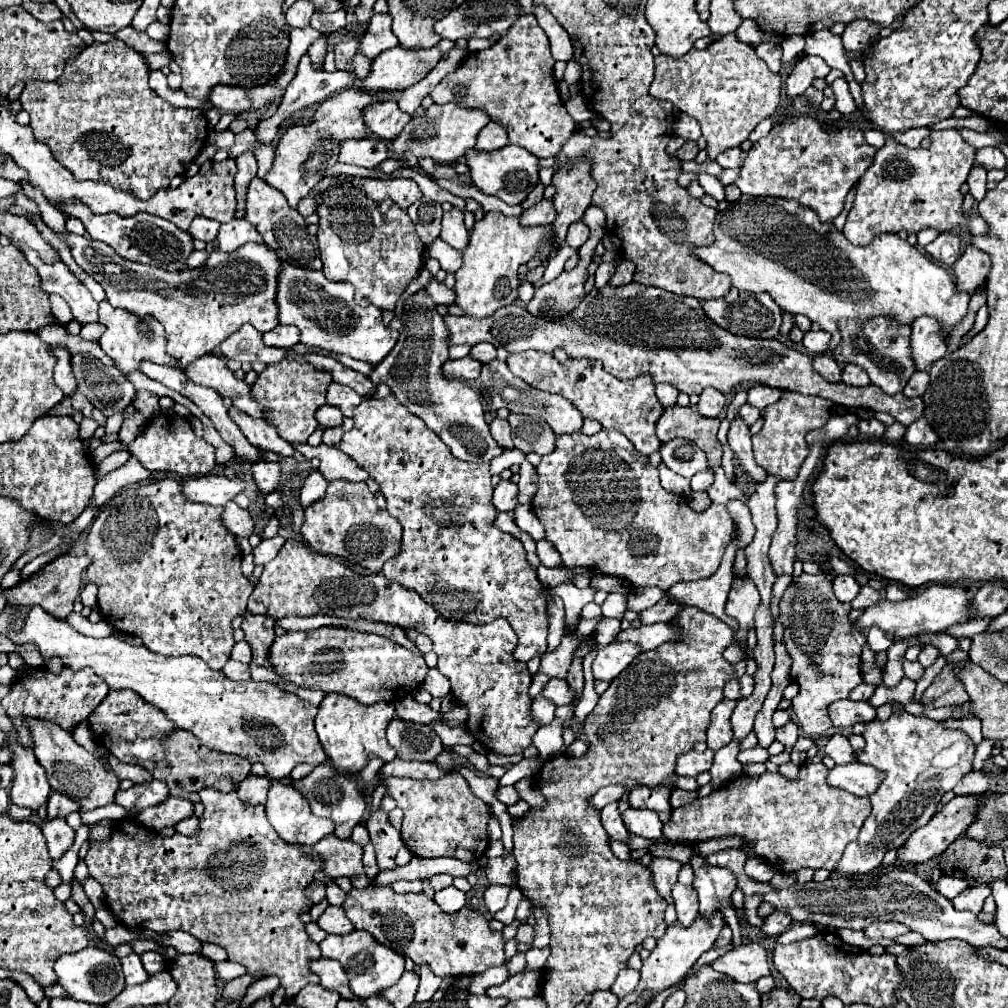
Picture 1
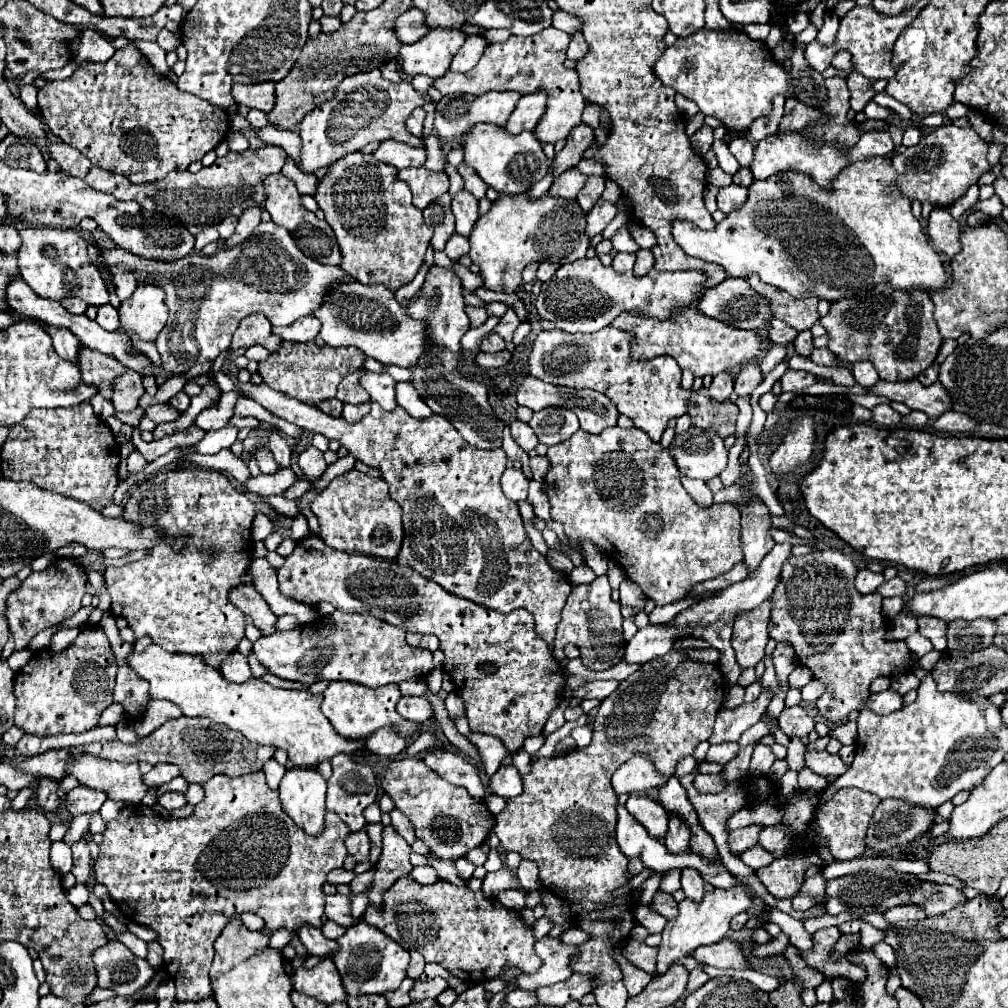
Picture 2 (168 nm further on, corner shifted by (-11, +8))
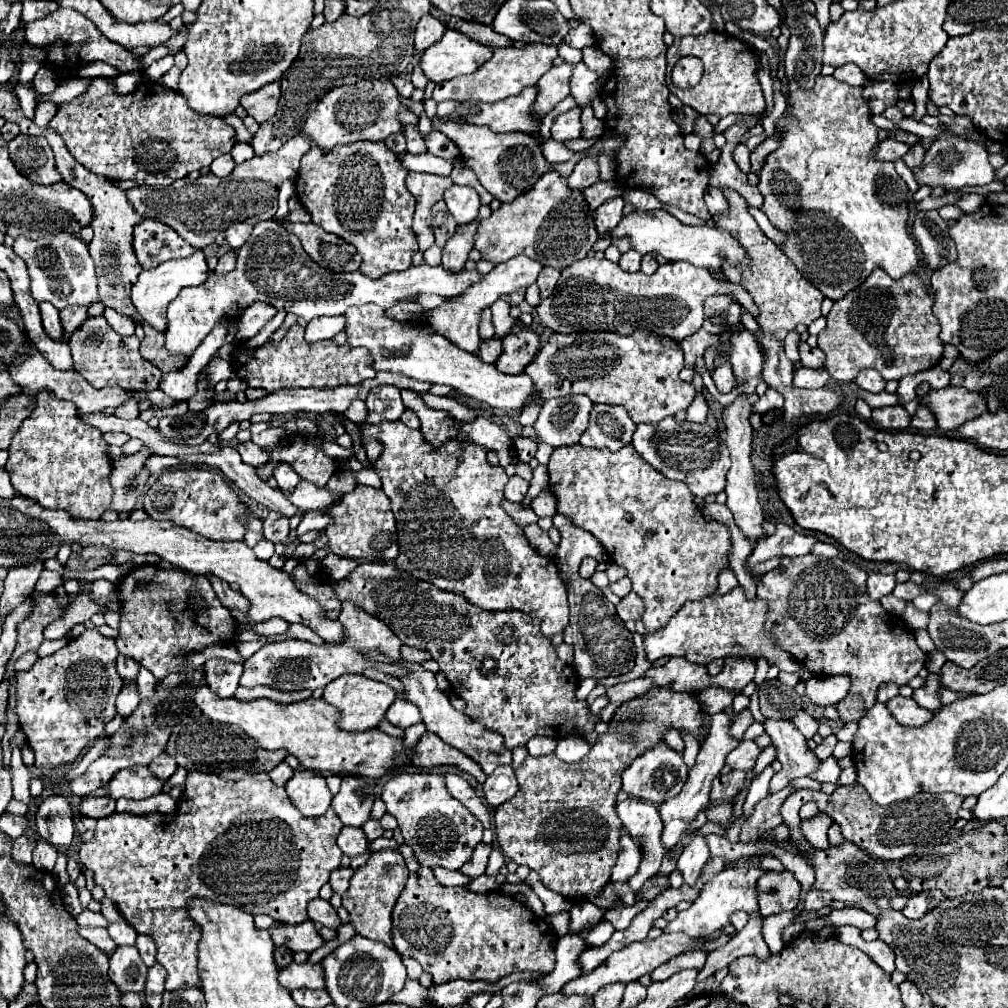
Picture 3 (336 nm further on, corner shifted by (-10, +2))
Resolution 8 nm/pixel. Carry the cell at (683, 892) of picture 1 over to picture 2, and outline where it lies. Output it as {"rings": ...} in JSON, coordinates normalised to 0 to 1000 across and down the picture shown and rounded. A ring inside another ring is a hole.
{"rings":[[[688,861],[677,863],[677,883],[679,883],[681,891],[685,891],[688,895],[696,895],[696,889],[700,887],[700,883],[698,883],[698,873],[692,863],[688,863]]]}

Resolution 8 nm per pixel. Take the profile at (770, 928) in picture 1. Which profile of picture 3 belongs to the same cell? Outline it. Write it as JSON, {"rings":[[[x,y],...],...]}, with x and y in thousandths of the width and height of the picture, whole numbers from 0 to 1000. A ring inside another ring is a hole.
{"rings":[[[805,883],[803,887],[801,887],[801,893],[799,893],[799,903],[813,903],[813,901],[816,901],[816,899],[822,899],[824,897],[824,889],[822,887],[818,887],[818,885],[814,885],[814,883]]]}

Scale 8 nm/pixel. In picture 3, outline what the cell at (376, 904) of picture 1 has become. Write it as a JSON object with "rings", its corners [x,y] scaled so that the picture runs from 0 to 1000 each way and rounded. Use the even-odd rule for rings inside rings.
{"rings":[[[416,861],[414,865],[408,865],[406,867],[406,873],[404,873],[404,879],[400,883],[400,887],[396,889],[394,897],[392,897],[392,903],[390,903],[390,937],[392,937],[392,942],[398,946],[398,948],[406,948],[410,952],[414,952],[422,964],[426,964],[430,968],[430,974],[432,976],[438,976],[438,974],[449,974],[449,972],[481,972],[481,974],[493,974],[509,964],[539,964],[539,966],[545,966],[551,958],[551,938],[553,938],[553,927],[551,923],[539,913],[535,911],[533,907],[529,907],[513,889],[505,889],[505,887],[497,887],[495,883],[485,883],[481,887],[473,887],[473,885],[467,885],[463,881],[441,881],[434,875],[430,863],[426,861]]]}

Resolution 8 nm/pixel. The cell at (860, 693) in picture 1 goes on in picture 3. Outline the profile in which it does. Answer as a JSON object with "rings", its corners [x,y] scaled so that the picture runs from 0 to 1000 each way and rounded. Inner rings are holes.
{"rings":[[[874,679],[870,685],[870,696],[882,696],[884,692],[888,692],[892,688],[892,681],[890,679]]]}

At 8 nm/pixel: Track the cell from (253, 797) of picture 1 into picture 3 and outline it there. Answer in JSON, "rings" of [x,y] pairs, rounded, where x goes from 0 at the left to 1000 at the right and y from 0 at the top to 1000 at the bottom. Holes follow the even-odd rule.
{"rings":[[[279,756],[277,760],[273,760],[269,766],[267,766],[269,774],[275,778],[275,780],[283,780],[283,776],[291,770],[291,762],[285,758],[285,756]]]}

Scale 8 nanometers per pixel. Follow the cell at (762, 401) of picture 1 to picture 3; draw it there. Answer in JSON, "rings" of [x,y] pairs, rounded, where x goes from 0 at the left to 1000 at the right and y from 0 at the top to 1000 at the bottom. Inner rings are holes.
{"rings":[[[791,365],[787,381],[791,385],[816,385],[822,377],[822,371],[818,365]]]}

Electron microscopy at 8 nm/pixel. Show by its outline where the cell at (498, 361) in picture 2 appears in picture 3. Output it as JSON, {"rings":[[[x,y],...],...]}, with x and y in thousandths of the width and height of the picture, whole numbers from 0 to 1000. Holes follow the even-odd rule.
{"rings":[[[517,327],[513,331],[505,331],[499,337],[499,351],[491,359],[491,363],[501,371],[517,371],[523,361],[531,357],[533,349],[535,333],[529,327]]]}

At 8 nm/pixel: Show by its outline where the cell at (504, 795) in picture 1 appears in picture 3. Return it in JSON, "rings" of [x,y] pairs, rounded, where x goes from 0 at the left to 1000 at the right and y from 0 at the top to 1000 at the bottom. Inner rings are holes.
{"rings":[[[497,760],[493,764],[489,764],[487,770],[483,770],[481,778],[479,778],[479,788],[481,794],[491,802],[495,798],[499,798],[501,794],[509,792],[515,784],[511,766],[507,760]]]}

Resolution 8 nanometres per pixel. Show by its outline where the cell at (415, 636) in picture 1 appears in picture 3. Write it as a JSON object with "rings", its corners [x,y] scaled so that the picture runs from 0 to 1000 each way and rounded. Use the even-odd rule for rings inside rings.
{"rings":[[[400,641],[398,643],[398,653],[404,655],[404,657],[422,657],[428,653],[426,647],[420,647],[420,645],[414,645],[414,643],[406,643],[406,641]]]}

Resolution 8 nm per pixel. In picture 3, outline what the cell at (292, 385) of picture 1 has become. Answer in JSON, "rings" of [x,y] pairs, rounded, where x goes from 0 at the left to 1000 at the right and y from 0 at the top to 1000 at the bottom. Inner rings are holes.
{"rings":[[[291,321],[281,337],[275,343],[273,351],[273,341],[265,337],[257,345],[245,345],[243,341],[235,341],[235,347],[231,349],[235,357],[233,359],[233,371],[243,377],[251,385],[261,385],[265,389],[273,389],[279,385],[332,385],[336,381],[354,381],[362,375],[370,375],[374,369],[366,359],[364,347],[358,345],[348,345],[346,341],[332,341],[330,337],[320,337],[314,341],[307,341],[301,335],[301,323]]]}

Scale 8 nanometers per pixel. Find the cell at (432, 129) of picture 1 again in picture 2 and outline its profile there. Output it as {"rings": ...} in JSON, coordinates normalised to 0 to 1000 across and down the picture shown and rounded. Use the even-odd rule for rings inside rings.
{"rings":[[[482,91],[478,95],[466,95],[466,93],[438,95],[438,99],[433,103],[433,115],[431,115],[433,117],[431,119],[433,135],[437,137],[438,143],[452,145],[452,143],[458,141],[460,133],[466,131],[466,127],[470,127],[476,121],[500,125],[514,99],[516,99],[514,91]]]}

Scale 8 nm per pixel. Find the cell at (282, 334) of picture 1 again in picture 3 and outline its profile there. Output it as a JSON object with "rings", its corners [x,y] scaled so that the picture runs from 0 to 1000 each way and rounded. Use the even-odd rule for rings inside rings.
{"rings":[[[318,313],[311,315],[303,325],[305,339],[318,339],[328,337],[332,331],[342,327],[342,313]]]}

